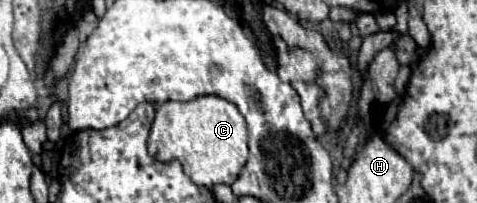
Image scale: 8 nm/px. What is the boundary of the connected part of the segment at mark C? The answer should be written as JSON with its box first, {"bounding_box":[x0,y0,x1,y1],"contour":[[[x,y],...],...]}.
{"bounding_box":[148,95,248,187],"contour":[[[202,95],[192,101],[166,101],[156,107],[156,119],[148,137],[148,151],[158,161],[178,159],[184,173],[202,187],[218,183],[232,185],[248,159],[248,131],[246,121],[234,103]]]}

